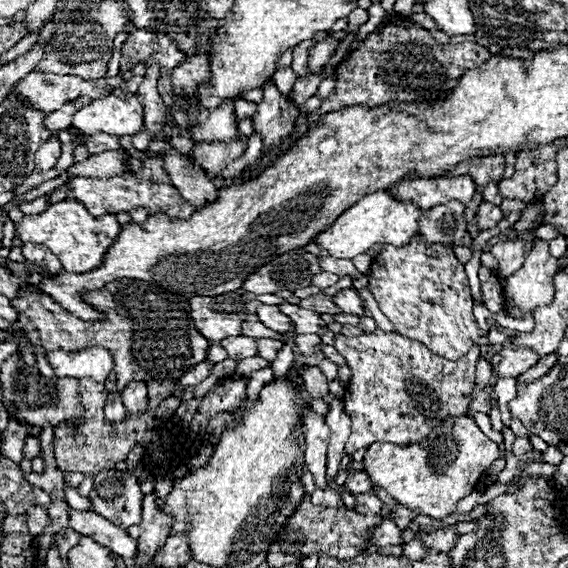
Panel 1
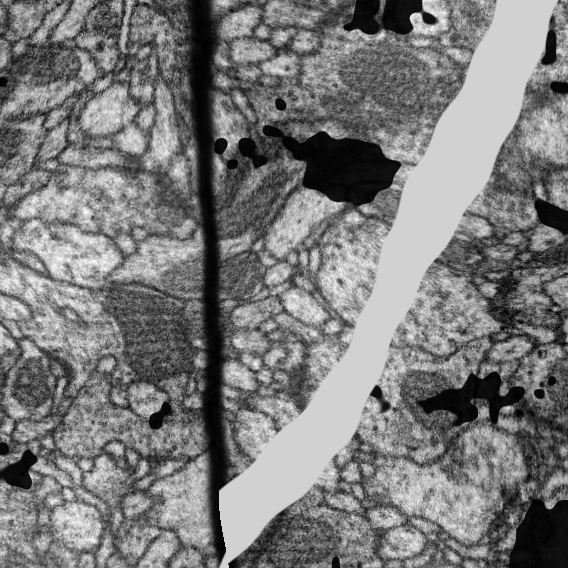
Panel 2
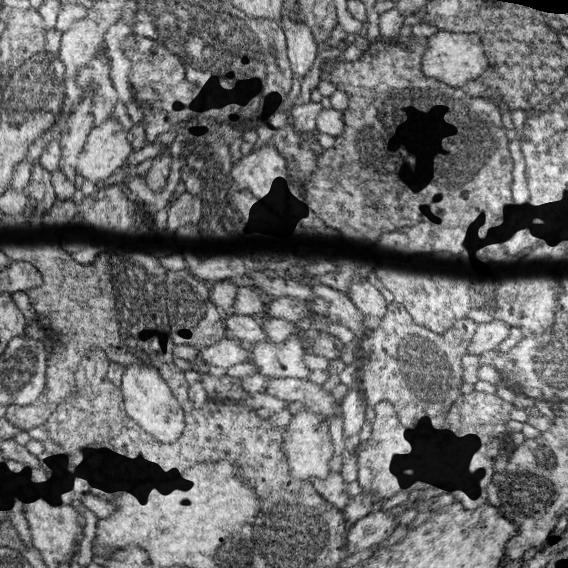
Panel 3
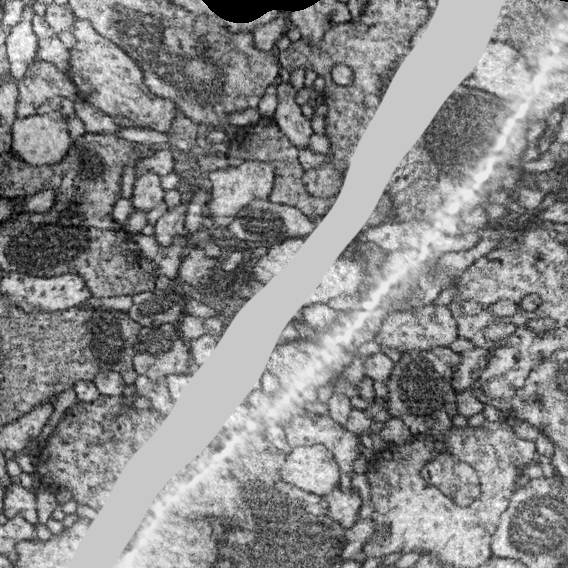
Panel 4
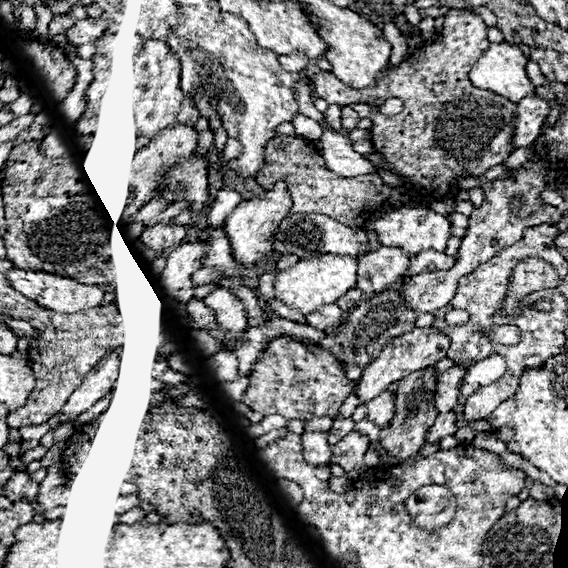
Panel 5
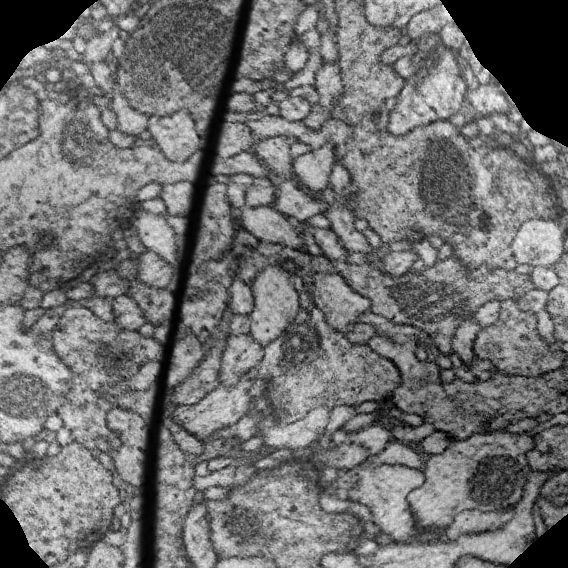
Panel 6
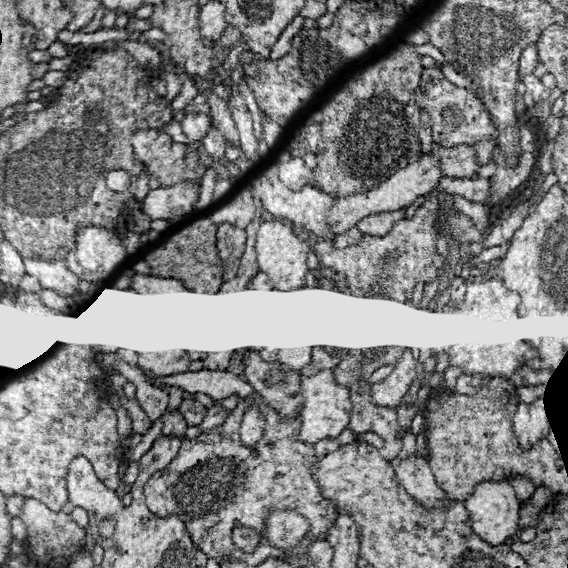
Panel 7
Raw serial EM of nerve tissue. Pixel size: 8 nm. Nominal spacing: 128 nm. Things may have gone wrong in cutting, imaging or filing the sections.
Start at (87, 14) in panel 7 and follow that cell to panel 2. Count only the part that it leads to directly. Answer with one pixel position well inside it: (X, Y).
(107, 482)

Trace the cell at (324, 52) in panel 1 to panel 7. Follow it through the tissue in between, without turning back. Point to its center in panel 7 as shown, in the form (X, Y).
(389, 393)

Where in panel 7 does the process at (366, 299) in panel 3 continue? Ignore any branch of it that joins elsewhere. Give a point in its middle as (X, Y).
(153, 402)

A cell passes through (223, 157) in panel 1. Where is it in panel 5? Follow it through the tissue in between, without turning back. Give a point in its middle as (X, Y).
(183, 260)

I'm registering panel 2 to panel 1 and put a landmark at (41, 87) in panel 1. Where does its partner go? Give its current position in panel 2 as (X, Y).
(62, 71)

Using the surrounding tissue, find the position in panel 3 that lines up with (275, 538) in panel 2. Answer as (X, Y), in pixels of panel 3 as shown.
(279, 531)

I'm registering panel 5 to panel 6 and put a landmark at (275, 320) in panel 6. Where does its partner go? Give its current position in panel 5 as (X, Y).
(317, 276)

